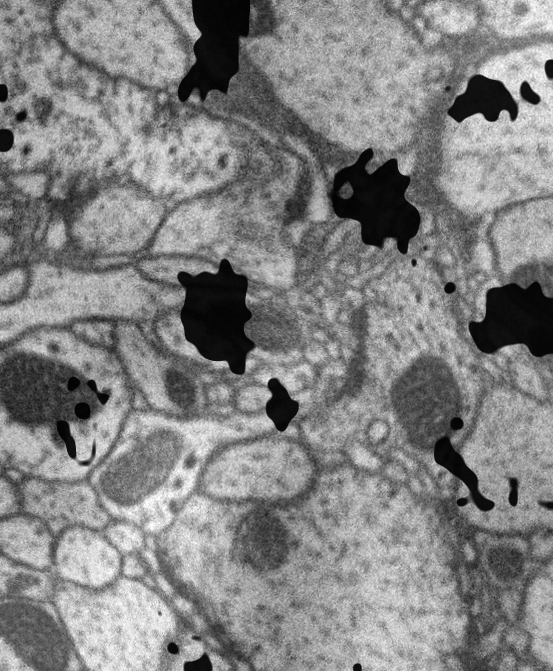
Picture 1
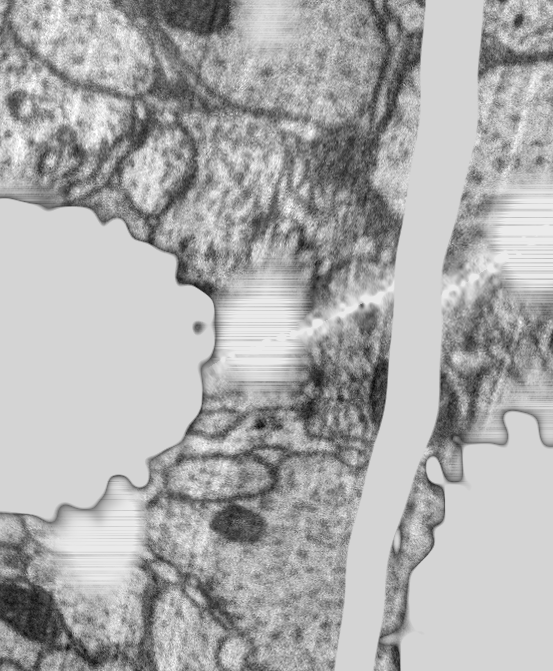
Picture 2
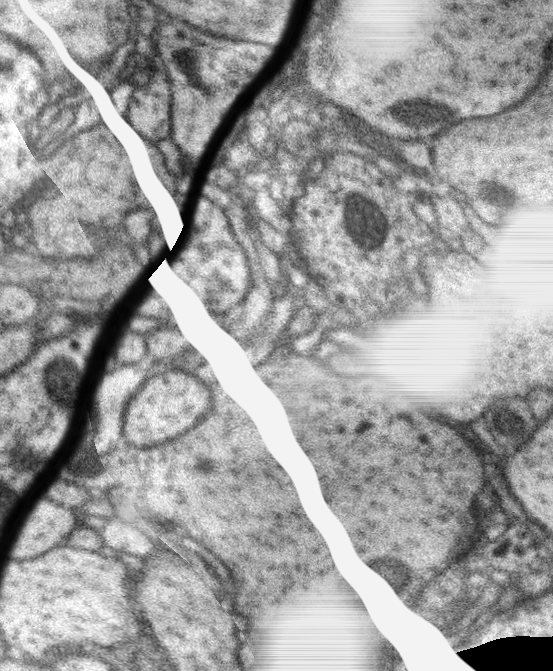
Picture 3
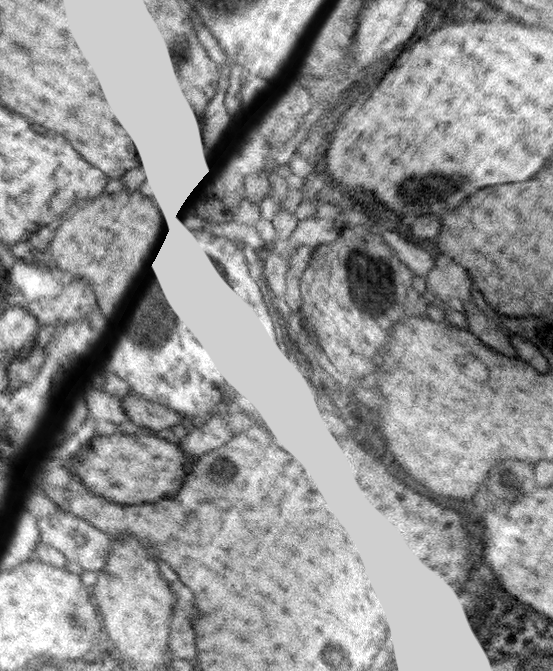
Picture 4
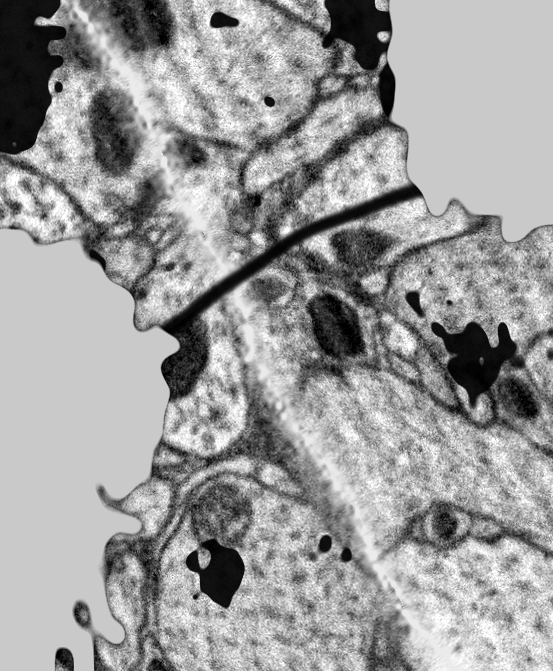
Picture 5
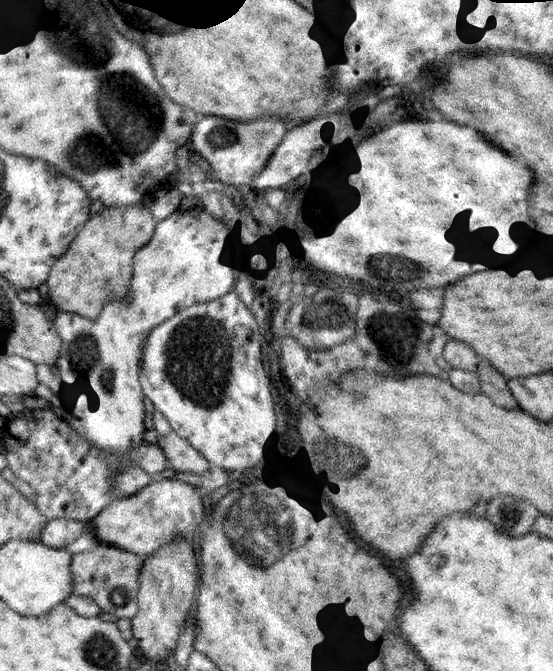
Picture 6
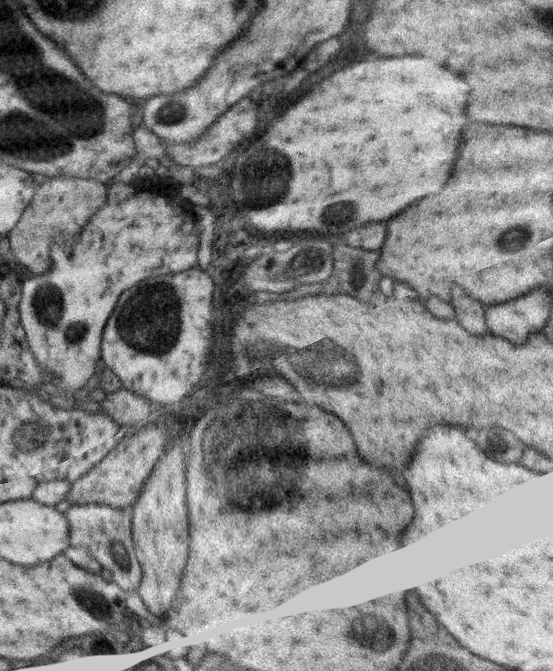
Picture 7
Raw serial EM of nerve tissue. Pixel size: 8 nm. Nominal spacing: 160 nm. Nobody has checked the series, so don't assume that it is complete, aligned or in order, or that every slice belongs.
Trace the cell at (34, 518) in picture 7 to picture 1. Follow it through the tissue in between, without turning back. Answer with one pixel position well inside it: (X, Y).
(84, 556)

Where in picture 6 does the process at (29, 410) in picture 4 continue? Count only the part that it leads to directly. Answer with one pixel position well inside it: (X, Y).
(187, 262)

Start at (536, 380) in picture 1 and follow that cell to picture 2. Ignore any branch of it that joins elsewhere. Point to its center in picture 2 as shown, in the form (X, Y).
(527, 362)

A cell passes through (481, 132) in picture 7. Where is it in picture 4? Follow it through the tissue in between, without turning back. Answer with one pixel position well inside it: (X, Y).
(527, 248)

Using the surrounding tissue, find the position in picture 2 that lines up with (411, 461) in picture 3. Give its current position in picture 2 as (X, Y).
(423, 547)

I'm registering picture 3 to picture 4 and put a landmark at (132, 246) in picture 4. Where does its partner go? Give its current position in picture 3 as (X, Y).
(101, 180)

